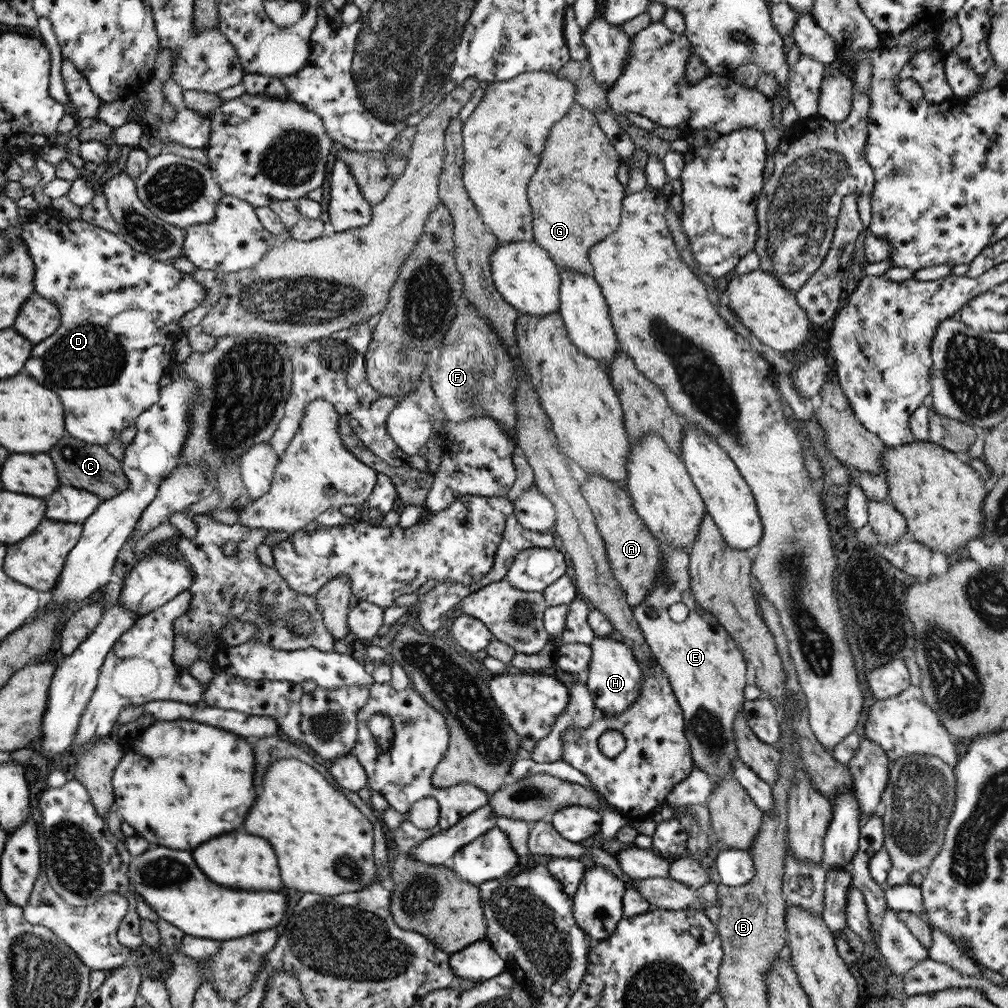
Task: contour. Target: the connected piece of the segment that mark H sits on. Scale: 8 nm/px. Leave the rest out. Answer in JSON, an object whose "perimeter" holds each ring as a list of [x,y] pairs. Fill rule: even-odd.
{"perimeter":[[[595,635],[590,648],[591,661],[584,675],[584,681],[592,694],[592,701],[596,709],[606,713],[606,717],[614,717],[625,711],[638,697],[642,673],[640,665],[629,644],[614,639],[612,635],[606,637]]]}

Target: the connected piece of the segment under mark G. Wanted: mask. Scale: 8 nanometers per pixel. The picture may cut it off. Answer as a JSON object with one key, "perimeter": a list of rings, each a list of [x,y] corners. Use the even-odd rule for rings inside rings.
{"perimeter":[[[574,102],[566,112],[566,116],[550,128],[544,150],[540,154],[540,162],[527,188],[530,208],[532,208],[533,240],[546,250],[558,267],[562,266],[566,270],[578,274],[590,274],[590,276],[593,276],[594,271],[588,256],[589,250],[594,244],[610,236],[619,226],[622,200],[627,195],[617,177],[622,163],[621,157],[604,134],[599,119],[592,111]]]}

